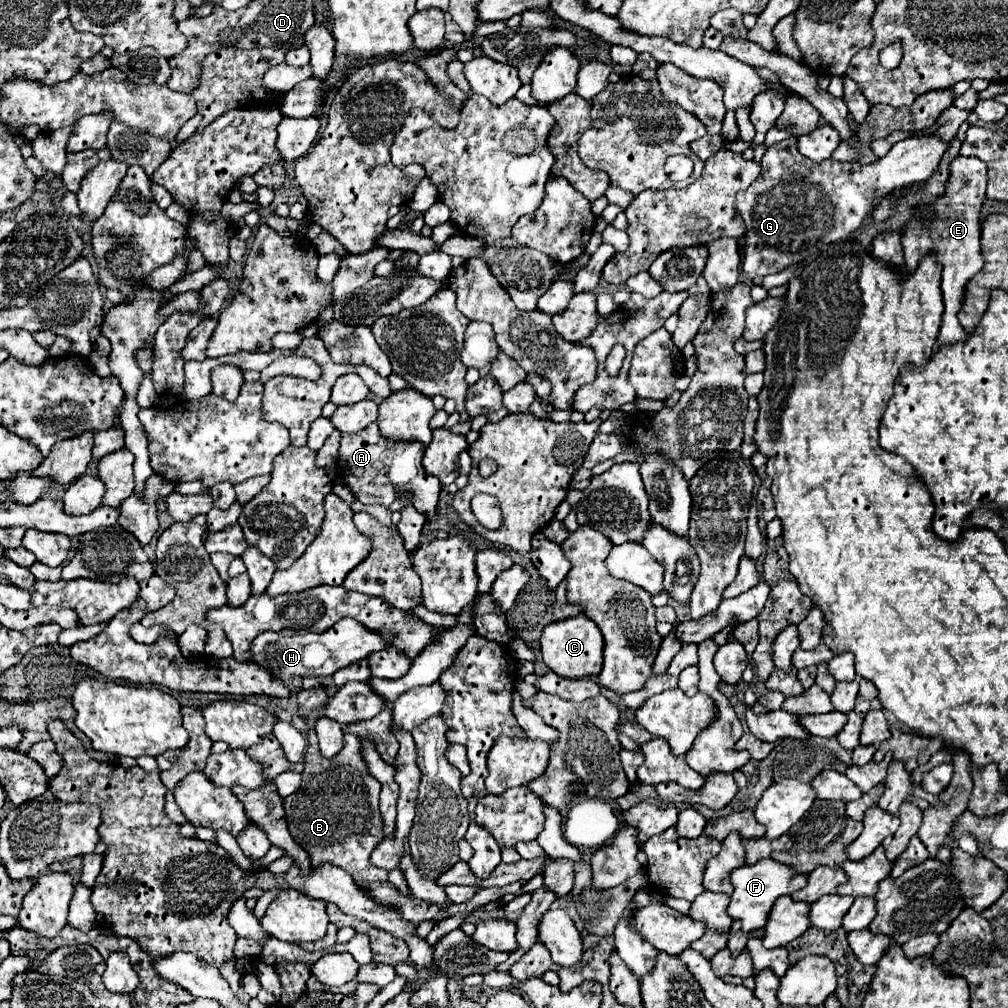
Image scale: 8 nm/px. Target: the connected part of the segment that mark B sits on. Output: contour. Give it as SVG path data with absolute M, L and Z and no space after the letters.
M309 728L307 732L307 754L305 754L305 770L301 774L301 788L285 798L285 814L287 814L287 824L289 832L295 838L295 842L309 854L313 864L321 864L321 860L343 868L353 876L353 880L359 882L377 882L377 880L387 880L387 870L373 868L369 864L369 856L373 848L383 840L383 820L379 816L379 782L369 776L369 770L365 768L365 762L361 760L361 742L353 734L345 734L343 748L337 756L323 758L319 752L317 736L315 730Z

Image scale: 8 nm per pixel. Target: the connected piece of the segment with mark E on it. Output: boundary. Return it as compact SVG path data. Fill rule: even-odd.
M959 156L951 162L951 176L947 182L947 192L933 204L933 216L935 220L913 220L909 224L909 230L901 236L903 252L905 252L905 272L913 274L917 270L917 264L925 254L937 254L937 262L943 266L941 272L941 290L943 290L943 324L939 330L937 342L941 346L965 342L967 334L963 326L957 320L957 312L961 310L961 304L965 300L967 282L983 268L983 256L979 246L981 236L981 224L979 224L979 212L985 200L985 186L987 186L987 164L979 158L965 158Z

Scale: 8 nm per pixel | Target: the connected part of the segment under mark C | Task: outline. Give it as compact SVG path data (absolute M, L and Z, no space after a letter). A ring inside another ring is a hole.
M579 614L569 620L551 622L541 634L541 652L543 662L563 678L579 680L587 676L597 676L603 666L603 634L599 626L585 614Z

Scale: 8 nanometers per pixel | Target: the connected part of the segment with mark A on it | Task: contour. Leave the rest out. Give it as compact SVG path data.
M369 424L357 434L343 434L339 446L339 472L345 484L363 504L381 504L393 512L401 512L407 504L413 504L417 512L425 514L427 520L437 520L437 504L441 482L426 474L421 466L425 446L417 442L393 442L381 436L375 424Z

